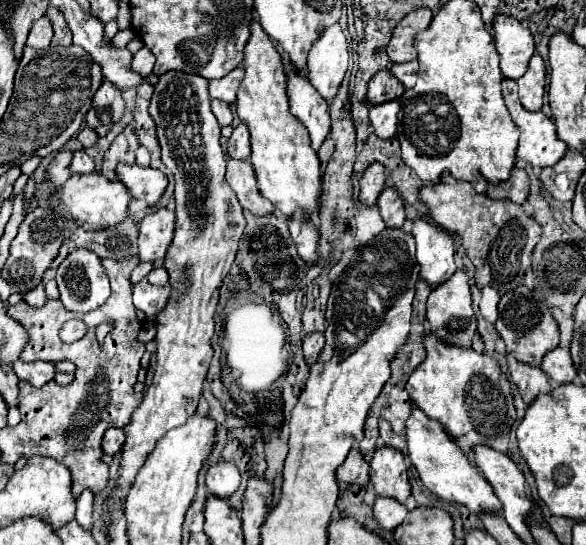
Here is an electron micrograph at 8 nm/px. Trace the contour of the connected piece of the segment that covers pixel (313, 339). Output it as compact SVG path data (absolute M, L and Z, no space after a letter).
M312 332L312 334L308 334L308 336L304 338L304 342L302 342L304 360L306 360L308 364L314 364L314 362L318 360L322 348L324 348L324 334L320 334L320 332Z

